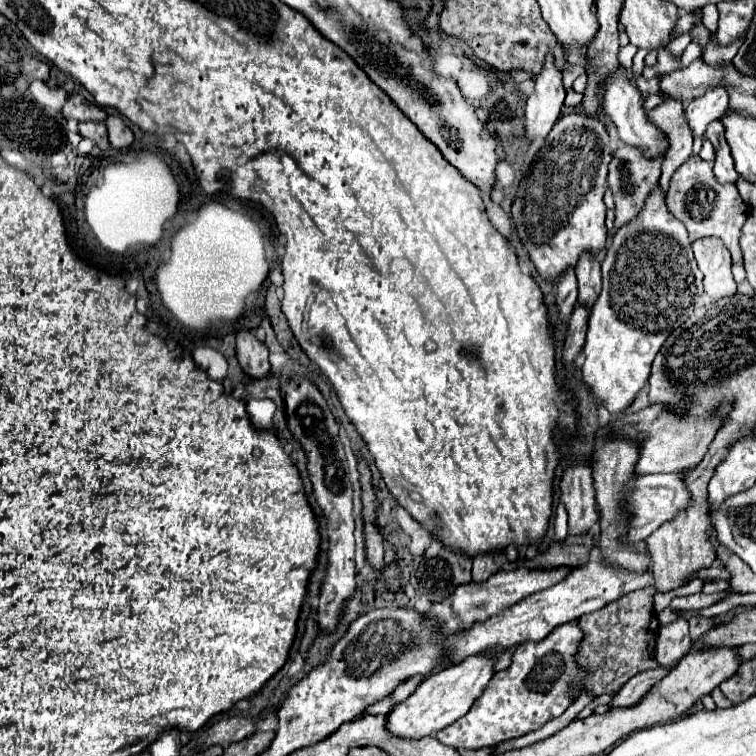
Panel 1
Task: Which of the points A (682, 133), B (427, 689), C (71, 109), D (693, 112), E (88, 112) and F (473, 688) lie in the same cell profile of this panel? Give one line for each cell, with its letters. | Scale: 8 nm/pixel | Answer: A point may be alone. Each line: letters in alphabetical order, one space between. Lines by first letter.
A
B F
C E
D

